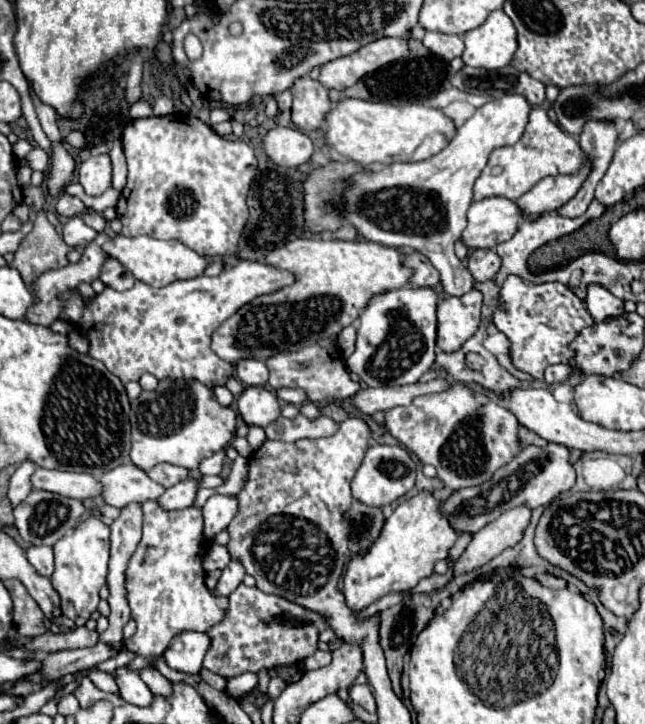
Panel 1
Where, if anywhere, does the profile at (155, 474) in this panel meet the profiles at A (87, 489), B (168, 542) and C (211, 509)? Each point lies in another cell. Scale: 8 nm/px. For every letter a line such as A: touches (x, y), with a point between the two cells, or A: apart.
A: apart
B: apart
C: apart

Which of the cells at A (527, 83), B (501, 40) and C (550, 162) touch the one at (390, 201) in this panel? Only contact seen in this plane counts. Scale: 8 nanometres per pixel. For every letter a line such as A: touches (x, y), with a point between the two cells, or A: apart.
A: touches (517, 94)
B: apart
C: touches (498, 148)

